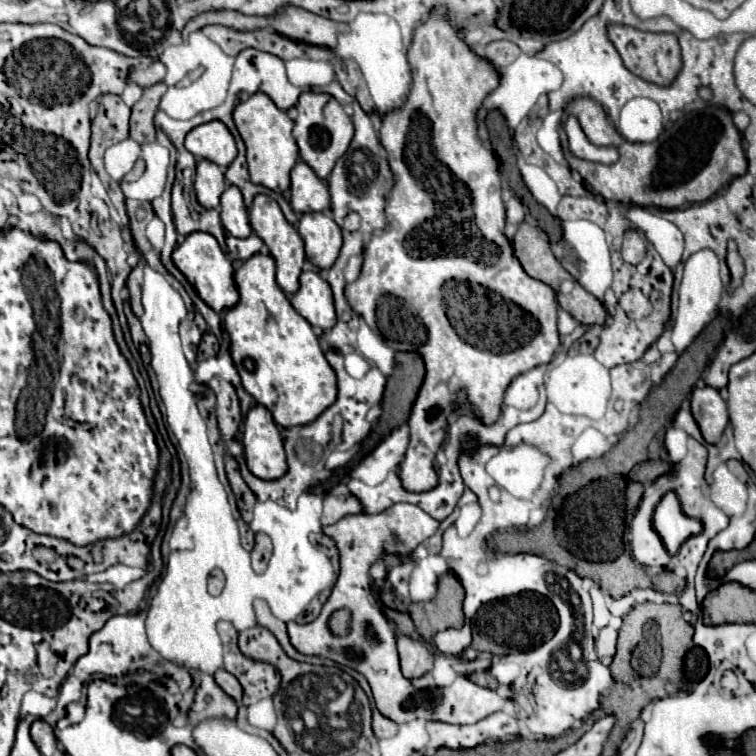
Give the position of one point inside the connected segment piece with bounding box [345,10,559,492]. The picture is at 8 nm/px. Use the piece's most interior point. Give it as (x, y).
(441, 280)

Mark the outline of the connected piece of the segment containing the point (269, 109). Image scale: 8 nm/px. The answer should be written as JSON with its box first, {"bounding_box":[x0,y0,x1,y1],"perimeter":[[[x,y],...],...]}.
{"bounding_box":[233,92,299,192],"perimeter":[[[259,92],[249,96],[245,102],[241,102],[233,110],[233,118],[237,124],[237,130],[247,146],[247,164],[249,164],[249,176],[253,184],[263,184],[275,192],[289,190],[289,172],[295,166],[299,158],[297,142],[291,134],[293,120],[287,116],[287,112],[279,110],[267,94]]]}

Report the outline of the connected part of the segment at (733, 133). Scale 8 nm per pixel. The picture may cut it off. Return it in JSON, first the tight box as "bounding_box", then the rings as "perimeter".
{"bounding_box":[565,98,747,210],"perimeter":[[[575,98],[567,104],[567,114],[573,114],[587,140],[595,146],[615,146],[619,150],[619,160],[615,164],[599,164],[575,158],[571,152],[565,154],[569,166],[581,174],[581,178],[591,186],[595,194],[603,200],[619,202],[627,206],[641,208],[663,208],[677,210],[693,202],[705,202],[717,194],[735,176],[747,172],[747,158],[741,146],[741,134],[733,124],[731,112],[719,108],[717,104],[701,104],[679,118],[679,130],[665,132],[659,140],[649,144],[627,142],[605,116],[605,110],[591,98]]]}

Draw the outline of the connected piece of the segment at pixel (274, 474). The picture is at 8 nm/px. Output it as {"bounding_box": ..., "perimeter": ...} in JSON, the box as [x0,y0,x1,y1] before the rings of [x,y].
{"bounding_box":[243,404,287,480],"perimeter":[[[255,404],[243,424],[243,448],[249,470],[263,480],[277,480],[287,472],[281,432],[271,412]]]}

